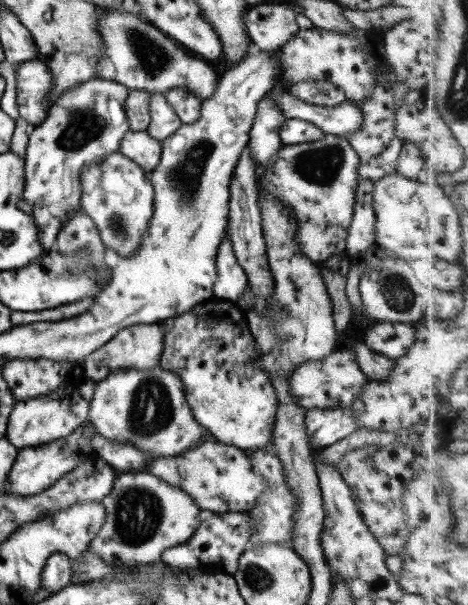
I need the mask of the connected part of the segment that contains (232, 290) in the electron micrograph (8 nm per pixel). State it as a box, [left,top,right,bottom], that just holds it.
[214,229,248,302]

